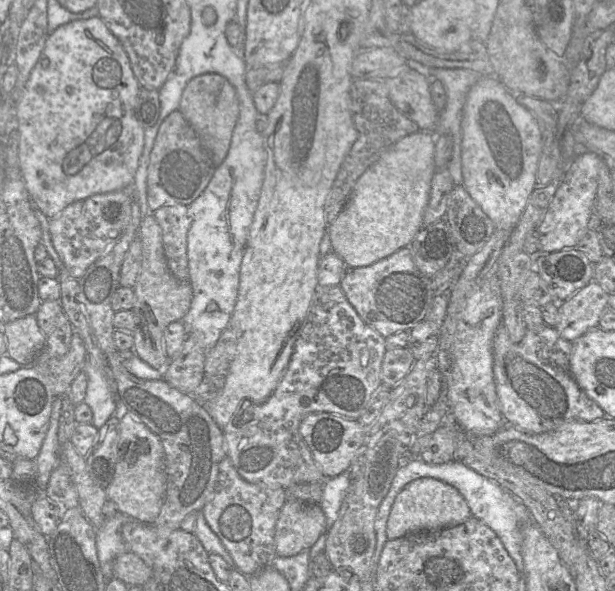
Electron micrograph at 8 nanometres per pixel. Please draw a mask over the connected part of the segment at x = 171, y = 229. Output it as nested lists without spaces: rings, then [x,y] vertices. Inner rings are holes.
[[[164,205],[153,212],[162,229],[162,240],[167,265],[181,281],[189,281],[187,234],[191,225],[189,205]]]

